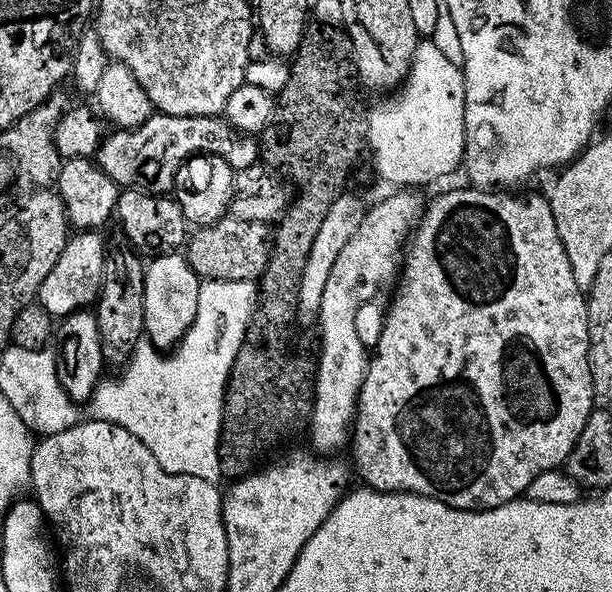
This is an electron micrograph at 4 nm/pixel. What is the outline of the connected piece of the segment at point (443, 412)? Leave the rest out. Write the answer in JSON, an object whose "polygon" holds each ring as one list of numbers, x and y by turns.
{"polygon":[[464,185,464,186,465,186,465,187,457,187,457,188,455,188,455,189,454,189,454,191,445,191,445,192,443,192,443,193,442,193,442,195,437,195,437,196,435,196,435,197,434,197,434,199,433,199,433,200,432,200,432,199,431,199,431,198,430,198,430,199,429,199,429,200,428,200,428,203,427,203,427,206,426,206,426,208,425,208,425,210,424,210,424,211,422,211,422,213,421,213,421,218,420,218,420,219,418,219,418,221,417,221,417,225,416,225,416,228,415,228,415,230,414,230,414,231,413,231,413,232,412,232,412,235,411,235,411,238,410,238,410,239,409,239,409,240,408,240,408,243,407,243,407,250,406,250,406,251,405,251,405,252,404,252,404,255,403,255,403,266,402,266,402,267,401,267,401,268,400,268,400,271,399,271,399,280,400,280,400,279,401,279,401,284,399,284,399,285,398,285,398,287,397,287,397,296,395,296,395,297,394,297,394,299,393,299,393,304,391,304,391,305,390,305,390,307,389,307,389,316,387,316,387,317,386,317,386,319,385,319,385,328,383,328,383,329,382,329,382,331,381,331,381,352,379,352,379,353,378,353,378,355,377,355,377,356,376,356,376,355,375,355,375,354,374,354,374,355,373,355,373,356,372,356,372,358,370,358,370,361,369,361,369,367,368,367,368,368,367,368,367,369,366,369,366,371,365,371,365,380,364,380,364,381,363,381,363,385,362,385,362,386,361,386,361,392,360,392,360,393,359,393,359,397,358,397,358,398,357,398,357,414,356,414,356,415,354,415,354,417,353,417,353,421,352,421,352,424,351,424,351,448,352,448,352,447,353,447,353,463,354,463,354,465,355,465,355,466,357,466,357,471,358,471,358,473,359,473,359,474,361,474,361,479,362,479,362,480,361,480,361,481,360,481,360,482,361,482,361,483,362,483,362,484,364,484,364,486,367,486,367,487,371,487,371,488,373,488,373,490,375,490,375,491,408,491,408,492,409,492,409,494,411,494,411,495,426,495,426,496,427,496,427,497,431,497,431,498,432,498,432,499,438,499,438,500,439,500,439,501,443,501,443,502,444,502,444,503,446,503,446,504,447,504,447,505,451,505,451,506,452,506,452,507,458,507,458,509,460,509,460,510,461,510,461,511,486,511,486,510,487,510,487,509,491,509,491,508,492,508,492,507,498,507,498,506,499,506,499,505,503,505,503,504,504,504,504,503,510,503,510,502,511,502,511,501,512,501,512,499,519,499,519,498,522,498,522,496,524,496,524,495,525,495,525,494,526,494,526,492,528,492,528,489,529,489,529,486,530,486,530,485,531,485,531,481,535,481,535,477,539,477,539,473,543,473,543,472,544,472,544,471,555,471,555,470,558,470,558,468,560,468,560,467,561,467,561,466,562,466,562,464,564,464,564,462,565,462,565,459,566,459,566,457,567,457,567,456,568,456,568,455,569,455,569,454,571,454,571,453,572,453,572,452,573,452,573,450,574,450,574,449,575,449,575,441,579,441,579,433,583,433,583,425,587,425,587,417,588,417,588,416,589,416,589,415,590,415,590,413,592,413,592,412,593,412,593,411,594,411,594,410,595,410,595,403,593,403,593,399,594,399,594,400,595,400,595,392,594,392,594,390,593,390,593,378,592,378,592,377,591,377,591,369,590,369,590,368,589,368,589,304,588,304,588,302,587,302,587,295,586,295,586,292,585,292,585,291,584,291,584,290,583,290,583,288,582,288,582,287,580,287,580,285,578,285,578,284,577,284,577,281,576,281,576,279,575,279,575,273,574,273,574,272,573,272,573,269,572,269,572,267,571,267,571,261,569,261,569,260,568,260,568,257,567,257,567,253,566,253,566,252,565,252,565,249,564,249,564,245,563,245,563,241,562,241,562,240,561,240,561,238,560,238,560,237,559,237,559,229,558,229,558,228,557,228,557,225,556,225,556,223,555,223,555,217,554,217,554,216,553,216,553,213,552,213,552,211,551,211,551,205,550,205,550,204,549,204,549,200,548,200,548,198,546,198,546,196,545,196,545,195,544,195,544,194,541,194,541,195,529,195,529,196,527,196,527,197,526,197,526,199,524,199,524,197,523,197,523,196,521,196,521,195,513,195,513,194,517,194,517,193,510,193,510,192,509,192,509,191,508,191,508,190,505,190,505,189,486,189,486,188,483,188,483,187,474,187,474,186,472,186,472,185]]}

